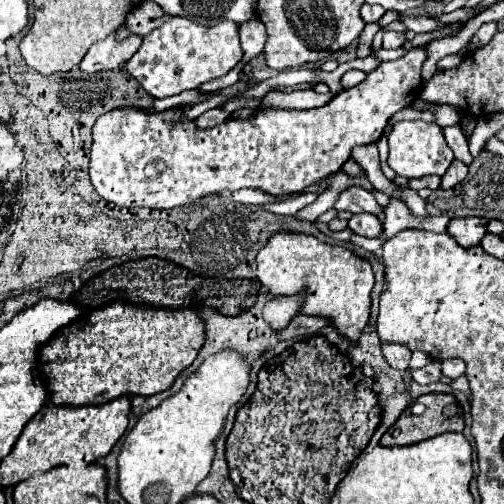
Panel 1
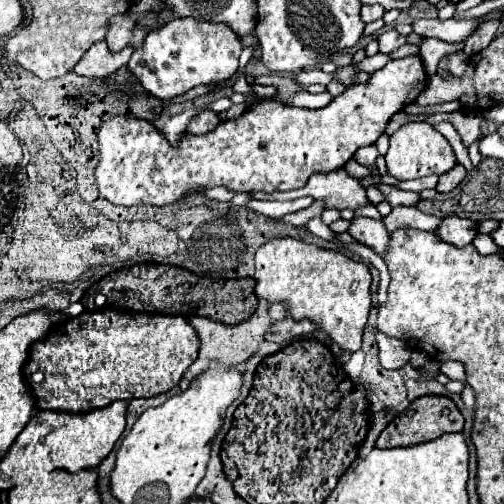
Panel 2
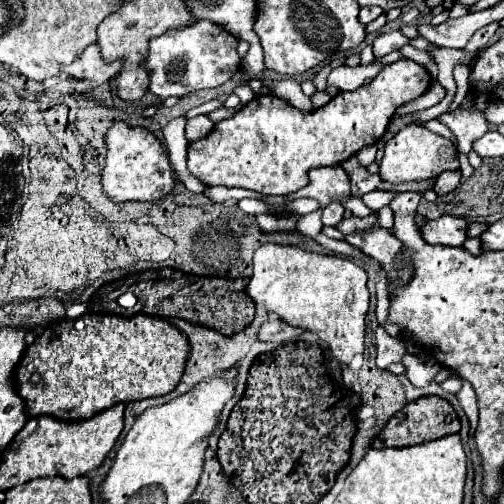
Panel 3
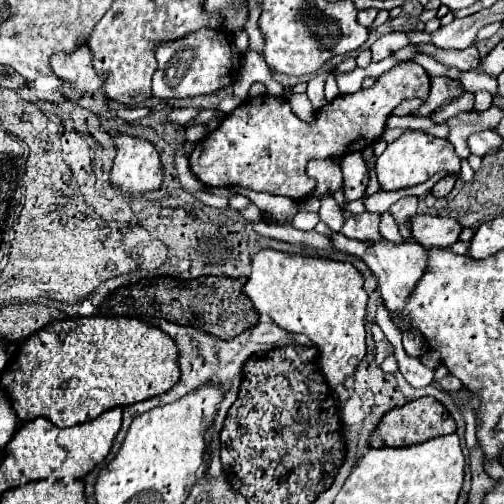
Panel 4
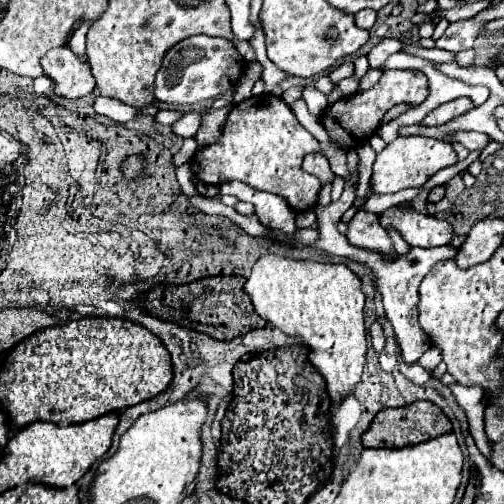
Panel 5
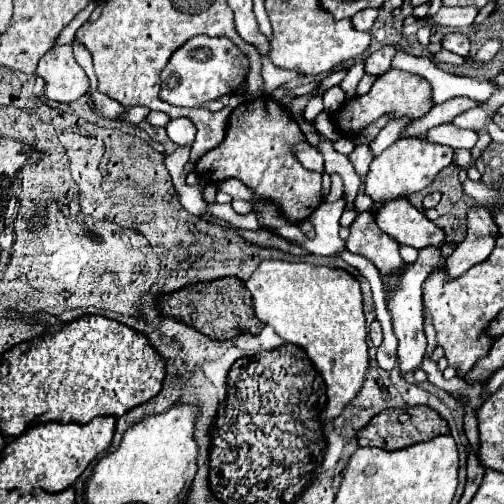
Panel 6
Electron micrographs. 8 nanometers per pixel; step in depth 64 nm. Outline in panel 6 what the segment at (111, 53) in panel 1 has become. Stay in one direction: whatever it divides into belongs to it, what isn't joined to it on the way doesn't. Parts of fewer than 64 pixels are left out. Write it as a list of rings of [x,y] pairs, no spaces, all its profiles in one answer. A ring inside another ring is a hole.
[[[54,46],[38,62],[38,76],[46,80],[46,98],[72,102],[90,90],[90,80],[72,56],[72,46]]]

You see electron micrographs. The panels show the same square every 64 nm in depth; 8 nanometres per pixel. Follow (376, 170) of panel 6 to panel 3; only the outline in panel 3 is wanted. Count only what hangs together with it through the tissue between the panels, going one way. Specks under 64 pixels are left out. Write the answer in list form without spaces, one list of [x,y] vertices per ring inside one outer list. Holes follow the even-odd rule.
[[[408,124],[398,134],[394,134],[392,140],[386,142],[384,158],[380,162],[380,176],[386,182],[400,184],[400,182],[410,182],[410,180],[436,178],[446,170],[458,170],[458,166],[460,164],[458,164],[456,148],[450,140],[430,132],[428,128],[420,124]]]

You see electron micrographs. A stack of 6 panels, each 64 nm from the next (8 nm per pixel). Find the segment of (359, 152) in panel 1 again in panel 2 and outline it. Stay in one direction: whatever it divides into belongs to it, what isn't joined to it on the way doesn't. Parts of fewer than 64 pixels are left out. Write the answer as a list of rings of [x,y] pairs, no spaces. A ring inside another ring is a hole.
[[[372,144],[372,146],[364,146],[364,148],[358,148],[358,150],[356,150],[356,154],[354,154],[354,158],[356,158],[362,166],[370,168],[370,178],[374,178],[376,182],[380,180],[380,172],[378,172],[378,168],[376,168],[378,150],[376,150],[376,146],[374,146],[374,144]],[[376,184],[376,188],[384,194],[384,198],[392,204],[392,206],[398,206],[398,204],[414,204],[416,200],[420,200],[420,196],[416,192],[404,192],[396,186],[388,186],[388,184]]]

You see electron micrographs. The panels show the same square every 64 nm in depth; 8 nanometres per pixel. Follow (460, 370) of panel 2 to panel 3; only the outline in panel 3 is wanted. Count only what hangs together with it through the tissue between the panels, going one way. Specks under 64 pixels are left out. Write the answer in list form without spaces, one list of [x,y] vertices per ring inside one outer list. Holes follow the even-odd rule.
[[[450,369],[450,373],[462,381],[462,391],[457,393],[457,398],[470,421],[470,439],[473,440],[478,425],[478,404],[476,393],[471,384],[463,379],[455,370]]]

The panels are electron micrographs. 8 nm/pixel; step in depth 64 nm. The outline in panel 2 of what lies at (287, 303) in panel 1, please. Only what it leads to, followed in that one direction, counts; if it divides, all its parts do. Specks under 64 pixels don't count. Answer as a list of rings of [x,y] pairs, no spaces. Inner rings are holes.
[[[274,302],[274,304],[270,304],[270,308],[268,308],[268,316],[270,316],[270,320],[274,320],[274,322],[284,320],[284,318],[288,316],[288,308],[286,308],[286,304],[282,304],[282,302]]]

